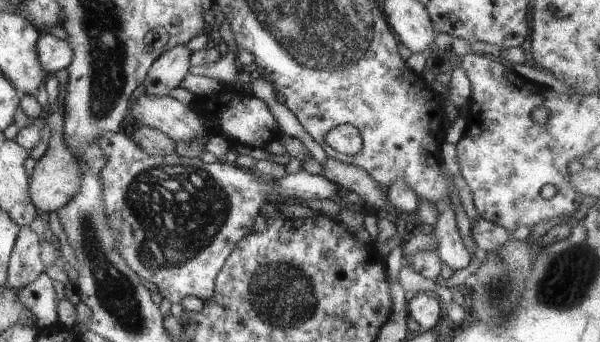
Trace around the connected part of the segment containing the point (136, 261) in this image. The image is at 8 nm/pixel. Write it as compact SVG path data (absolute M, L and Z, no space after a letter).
M127 129L118 131L116 134L114 132L104 132L100 134L97 144L106 158L108 158L108 164L102 168L99 172L100 178L102 178L102 202L104 202L104 214L108 218L108 224L114 232L114 242L116 242L116 250L118 254L124 258L124 262L138 274L142 280L150 282L150 284L155 284L158 288L158 292L162 295L162 298L166 298L171 303L180 303L186 296L194 296L194 298L200 298L204 302L212 298L215 293L215 278L218 276L222 265L226 262L228 256L230 256L234 247L246 234L254 233L254 220L260 215L260 208L262 205L268 205L270 203L275 204L278 202L300 202L304 199L306 200L333 200L336 201L337 198L341 196L341 191L338 184L328 180L324 175L311 174L305 169L302 169L296 173L291 173L284 178L279 178L278 180L264 176L260 173L255 173L248 169L242 169L237 164L229 164L224 162L224 160L219 160L214 163L205 163L204 161L198 159L186 158L176 153L169 155L156 155L152 156L148 152L144 152L140 146L136 146L135 142L132 142L132 138L128 138Z

